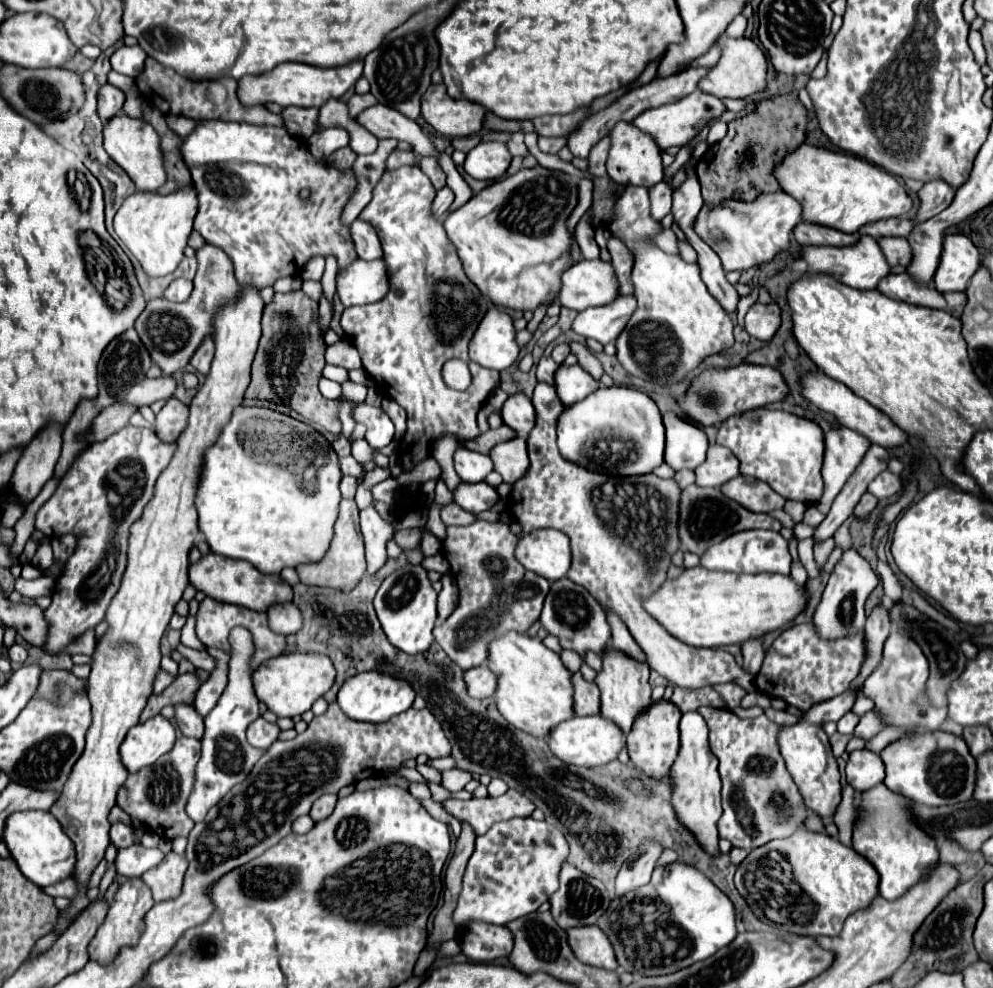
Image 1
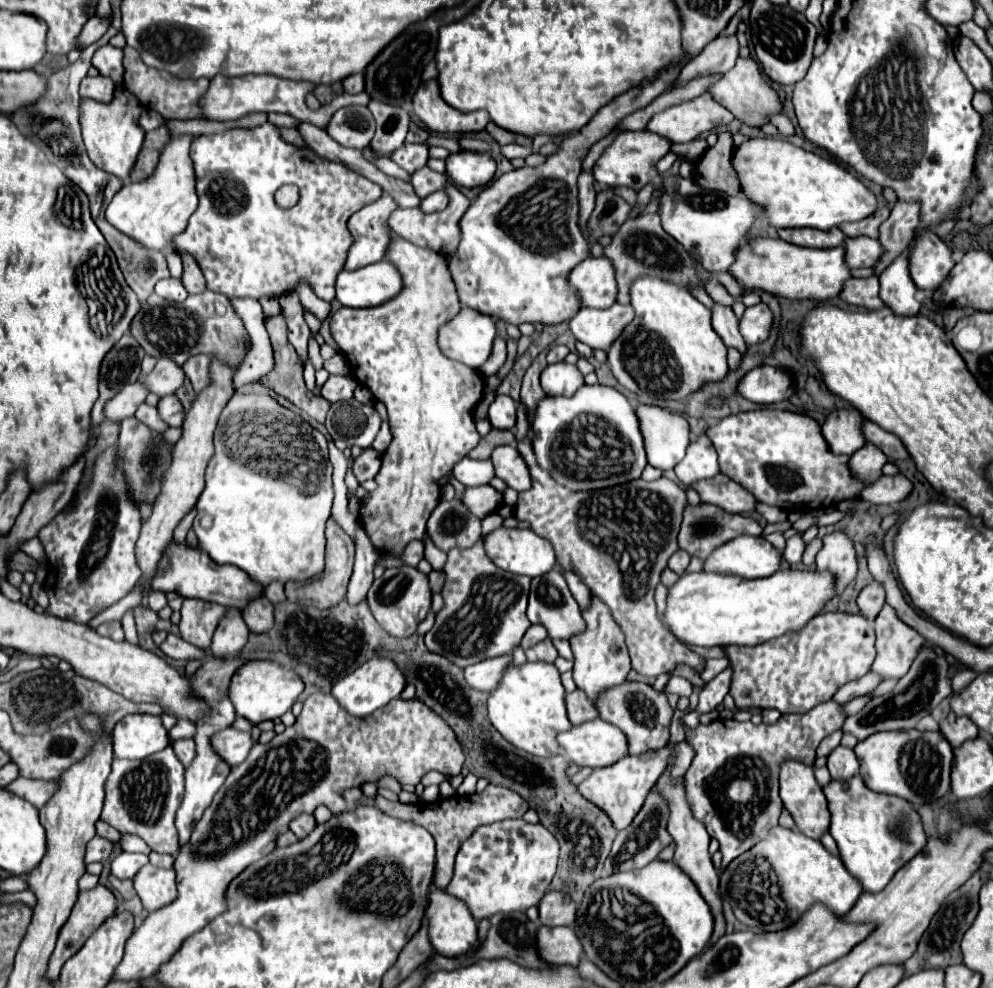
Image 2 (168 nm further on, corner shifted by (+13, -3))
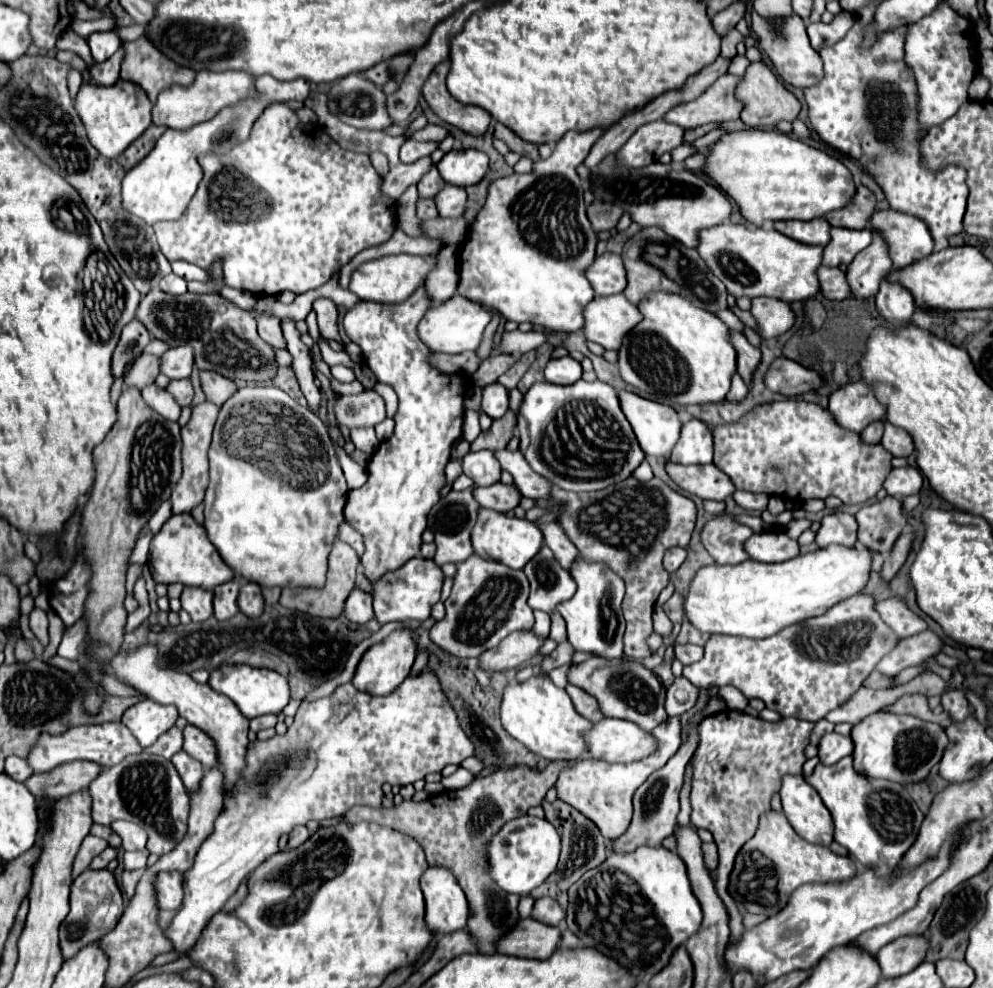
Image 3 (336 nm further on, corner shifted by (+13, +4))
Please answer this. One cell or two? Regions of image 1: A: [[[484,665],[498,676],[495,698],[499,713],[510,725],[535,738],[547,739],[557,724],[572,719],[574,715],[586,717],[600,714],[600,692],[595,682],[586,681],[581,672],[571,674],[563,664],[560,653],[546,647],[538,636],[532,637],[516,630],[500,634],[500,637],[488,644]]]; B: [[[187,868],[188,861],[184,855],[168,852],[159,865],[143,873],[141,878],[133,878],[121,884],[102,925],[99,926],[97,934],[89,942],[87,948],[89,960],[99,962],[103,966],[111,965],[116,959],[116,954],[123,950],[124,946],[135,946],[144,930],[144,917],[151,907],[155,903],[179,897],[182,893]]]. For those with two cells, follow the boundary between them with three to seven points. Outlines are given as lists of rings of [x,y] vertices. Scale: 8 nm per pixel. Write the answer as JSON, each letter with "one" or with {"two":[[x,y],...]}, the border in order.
{"A":{"two":[[572,674],[573,712],[575,714]]},"B":{"two":[[142,878],[149,890],[155,902]]}}

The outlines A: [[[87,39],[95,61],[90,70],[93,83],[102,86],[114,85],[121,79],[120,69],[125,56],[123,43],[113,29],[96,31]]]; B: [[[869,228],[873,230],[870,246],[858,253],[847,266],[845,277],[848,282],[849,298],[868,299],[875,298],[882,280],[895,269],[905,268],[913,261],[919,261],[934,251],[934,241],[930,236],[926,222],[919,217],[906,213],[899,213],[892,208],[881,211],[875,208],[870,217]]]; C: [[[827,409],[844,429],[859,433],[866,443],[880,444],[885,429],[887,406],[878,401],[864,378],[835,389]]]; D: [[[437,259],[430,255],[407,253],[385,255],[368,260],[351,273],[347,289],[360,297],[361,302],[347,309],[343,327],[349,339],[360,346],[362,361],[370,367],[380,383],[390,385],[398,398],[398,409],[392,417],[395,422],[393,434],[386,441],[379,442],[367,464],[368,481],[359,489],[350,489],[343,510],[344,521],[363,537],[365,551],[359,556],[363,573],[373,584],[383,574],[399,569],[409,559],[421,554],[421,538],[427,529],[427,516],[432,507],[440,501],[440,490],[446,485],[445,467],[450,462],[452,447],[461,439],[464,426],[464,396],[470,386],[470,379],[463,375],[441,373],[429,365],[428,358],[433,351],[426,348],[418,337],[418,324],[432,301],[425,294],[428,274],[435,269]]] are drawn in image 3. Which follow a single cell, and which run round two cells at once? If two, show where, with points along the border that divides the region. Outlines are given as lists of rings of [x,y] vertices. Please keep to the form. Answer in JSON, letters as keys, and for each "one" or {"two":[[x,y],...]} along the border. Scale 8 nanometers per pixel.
{"A":{"two":[[122,43],[107,59],[95,64]]},"B":{"two":[[873,232],[876,231],[886,245],[887,255],[891,260],[893,269]]},"C":{"two":[[884,418],[871,421],[859,433]]},"D":{"two":[[424,286],[422,285],[404,300],[397,303],[361,301]]}}

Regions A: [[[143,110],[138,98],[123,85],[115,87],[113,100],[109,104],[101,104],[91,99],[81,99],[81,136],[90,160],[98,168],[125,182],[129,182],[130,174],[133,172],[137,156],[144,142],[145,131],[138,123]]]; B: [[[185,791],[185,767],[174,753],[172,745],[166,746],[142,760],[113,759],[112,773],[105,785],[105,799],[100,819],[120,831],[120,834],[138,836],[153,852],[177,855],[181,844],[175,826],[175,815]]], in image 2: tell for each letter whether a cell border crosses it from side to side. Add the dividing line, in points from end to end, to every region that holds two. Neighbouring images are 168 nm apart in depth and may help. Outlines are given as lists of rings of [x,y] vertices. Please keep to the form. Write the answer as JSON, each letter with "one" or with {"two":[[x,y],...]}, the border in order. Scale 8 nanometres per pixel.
{"A":"one","B":"one"}

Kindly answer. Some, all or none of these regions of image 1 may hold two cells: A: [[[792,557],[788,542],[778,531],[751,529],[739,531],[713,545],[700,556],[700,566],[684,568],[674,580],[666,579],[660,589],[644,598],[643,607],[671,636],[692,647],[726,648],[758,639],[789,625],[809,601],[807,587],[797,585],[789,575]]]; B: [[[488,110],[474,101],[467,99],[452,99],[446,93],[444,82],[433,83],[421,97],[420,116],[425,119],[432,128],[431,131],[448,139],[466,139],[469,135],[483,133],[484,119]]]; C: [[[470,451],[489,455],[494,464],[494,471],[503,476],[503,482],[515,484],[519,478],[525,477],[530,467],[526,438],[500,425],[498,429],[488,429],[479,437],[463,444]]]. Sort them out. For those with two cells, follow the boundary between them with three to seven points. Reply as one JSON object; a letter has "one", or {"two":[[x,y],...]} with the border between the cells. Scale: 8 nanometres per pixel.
{"A":{"two":[[700,566],[711,570],[740,573],[770,572],[788,575]]},"B":"one","C":{"two":[[516,436],[499,442],[488,454]]}}

